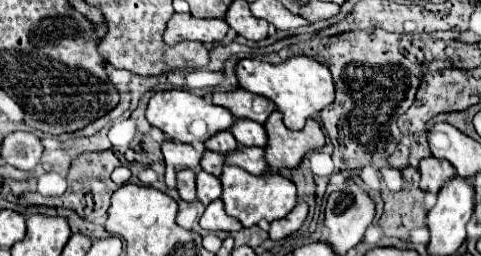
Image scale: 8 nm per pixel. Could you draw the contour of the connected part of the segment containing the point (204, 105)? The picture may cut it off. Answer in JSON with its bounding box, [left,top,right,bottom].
[147,91,235,143]

